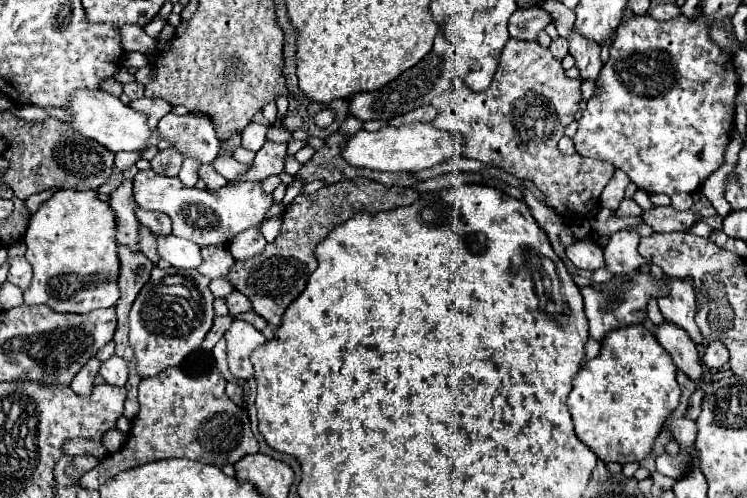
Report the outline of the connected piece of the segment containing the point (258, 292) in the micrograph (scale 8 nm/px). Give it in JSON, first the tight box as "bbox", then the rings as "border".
{"bbox":[227,177,419,327],"border":[[[365,177],[343,179],[335,185],[319,189],[313,195],[297,195],[285,209],[283,227],[277,239],[273,243],[267,243],[263,253],[235,263],[227,279],[239,293],[249,297],[257,315],[261,315],[267,323],[279,327],[285,309],[303,293],[309,275],[317,267],[315,247],[325,239],[325,235],[331,233],[331,229],[335,229],[339,223],[345,223],[357,213],[365,211],[369,215],[375,215],[381,211],[391,211],[403,205],[411,205],[417,197],[419,193],[411,187],[385,187]]]}

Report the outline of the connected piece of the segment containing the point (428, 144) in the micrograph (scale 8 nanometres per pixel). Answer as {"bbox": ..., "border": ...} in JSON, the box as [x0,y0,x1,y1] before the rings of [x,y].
{"bbox":[341,123,461,171],"border":[[[409,123],[403,127],[387,125],[375,133],[357,131],[347,139],[341,157],[353,167],[375,171],[421,171],[453,157],[459,147],[461,145],[453,133],[449,135],[447,131],[439,131],[431,123]]]}

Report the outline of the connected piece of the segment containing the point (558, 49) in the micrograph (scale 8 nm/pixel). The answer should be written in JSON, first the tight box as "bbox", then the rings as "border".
{"bbox":[549,39,567,61],"border":[[[555,39],[553,43],[551,43],[551,47],[549,47],[549,51],[551,51],[551,55],[555,57],[555,59],[561,59],[563,61],[563,57],[567,55],[567,39]]]}

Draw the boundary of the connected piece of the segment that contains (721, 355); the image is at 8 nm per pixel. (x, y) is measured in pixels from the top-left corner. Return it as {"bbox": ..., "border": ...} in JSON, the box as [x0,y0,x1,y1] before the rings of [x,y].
{"bbox":[703,341,729,369],"border":[[[715,341],[715,343],[709,343],[705,353],[703,353],[703,361],[709,369],[723,369],[727,367],[727,361],[729,361],[729,351],[723,343]]]}

